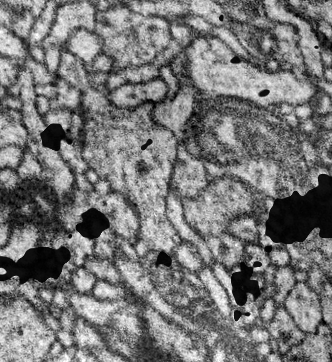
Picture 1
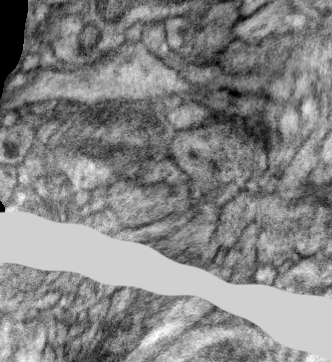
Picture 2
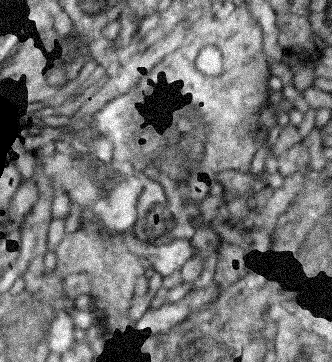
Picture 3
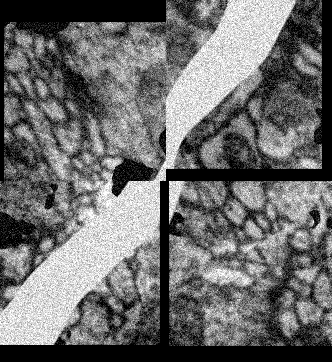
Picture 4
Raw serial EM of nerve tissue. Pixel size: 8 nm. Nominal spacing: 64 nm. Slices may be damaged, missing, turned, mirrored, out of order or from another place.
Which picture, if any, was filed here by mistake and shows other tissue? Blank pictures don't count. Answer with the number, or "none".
none

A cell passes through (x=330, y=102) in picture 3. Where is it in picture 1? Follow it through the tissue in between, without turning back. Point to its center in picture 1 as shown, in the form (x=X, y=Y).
(x=6, y=70)

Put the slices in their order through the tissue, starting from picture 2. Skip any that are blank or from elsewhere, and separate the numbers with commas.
2, 1, 4, 3

